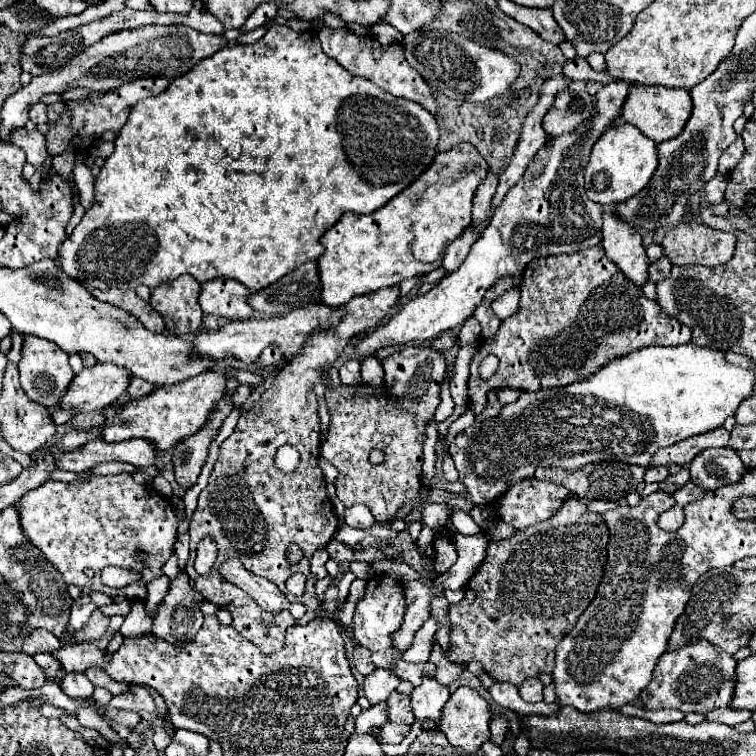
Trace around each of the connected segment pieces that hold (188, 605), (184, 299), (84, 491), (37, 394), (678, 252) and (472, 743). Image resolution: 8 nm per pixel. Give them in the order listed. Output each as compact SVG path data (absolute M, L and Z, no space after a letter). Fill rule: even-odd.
M178 572L178 576L170 580L168 594L158 606L152 632L172 644L190 642L202 628L202 602L204 598L196 588L190 586L188 574Z
M188 274L150 290L150 306L164 318L172 334L190 334L200 328L202 310L198 306L198 290L200 282Z
M128 472L102 476L102 478L90 478L90 480L74 480L74 482L48 480L42 486L30 490L16 506L18 506L24 534L28 536L28 540L44 552L44 556L62 572L68 584L74 584L78 588L86 586L90 590L98 590L108 596L124 594L130 600L146 600L148 596L146 582L162 576L162 566L166 564L166 560L172 556L172 550L174 550L178 520L170 502L166 502L166 498L160 496L154 488L136 484ZM136 552L142 552L144 560L136 560ZM104 566L120 566L120 568L138 570L142 574L142 580L120 590L108 588L100 582L100 570ZM86 568L94 570L92 578L84 574Z
M26 336L24 338L24 348L22 348L22 360L18 364L20 368L20 386L24 394L46 408L58 408L62 394L66 394L70 380L74 378L74 372L68 364L68 354L64 350L58 350L54 342L46 342L38 336Z
M680 224L664 236L660 246L664 248L664 256L676 266L722 266L732 258L734 242L734 234L700 224Z
M458 688L446 702L440 730L452 746L474 754L488 738L490 708L472 688Z

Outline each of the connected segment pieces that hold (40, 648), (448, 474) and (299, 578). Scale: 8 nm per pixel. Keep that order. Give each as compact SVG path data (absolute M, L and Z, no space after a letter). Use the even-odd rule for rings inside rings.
M42 628L34 630L34 632L24 640L24 652L30 654L30 656L34 656L34 654L38 654L38 652L58 650L60 646L62 646L60 640L58 640L54 634L50 634L48 630L42 630Z
M449 453L443 455L442 470L444 477L448 482L455 482L458 480L459 474Z
M296 573L286 581L286 587L292 594L299 596L299 593L304 592L305 583L306 577L302 574Z

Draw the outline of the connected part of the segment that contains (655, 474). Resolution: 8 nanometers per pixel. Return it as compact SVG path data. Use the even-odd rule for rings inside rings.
M654 466L646 470L646 482L662 482L668 476L668 466Z

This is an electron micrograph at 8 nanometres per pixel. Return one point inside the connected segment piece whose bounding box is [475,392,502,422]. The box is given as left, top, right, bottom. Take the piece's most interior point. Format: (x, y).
(493, 409)

